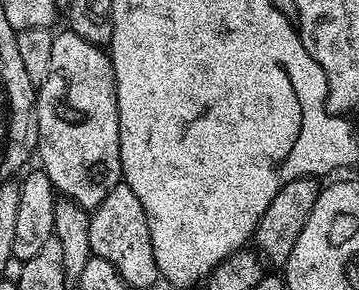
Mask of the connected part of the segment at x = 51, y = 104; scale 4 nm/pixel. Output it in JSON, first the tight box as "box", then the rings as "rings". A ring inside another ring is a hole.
{"box":[35,29,122,209],"rings":[[[70,29],[63,30],[62,35],[60,33],[54,34],[53,44],[51,45],[51,73],[47,73],[47,81],[43,81],[36,88],[37,93],[37,150],[35,152],[36,158],[39,160],[41,158],[41,163],[39,163],[40,170],[47,173],[47,177],[53,183],[53,190],[58,196],[64,197],[70,203],[76,203],[78,207],[84,209],[92,209],[98,207],[103,201],[103,197],[107,197],[107,193],[111,193],[111,189],[115,189],[115,185],[122,182],[121,177],[121,158],[119,157],[119,109],[117,108],[117,82],[113,76],[113,61],[109,58],[108,54],[100,46],[95,46],[89,41],[85,41],[82,37],[77,36]]]}

